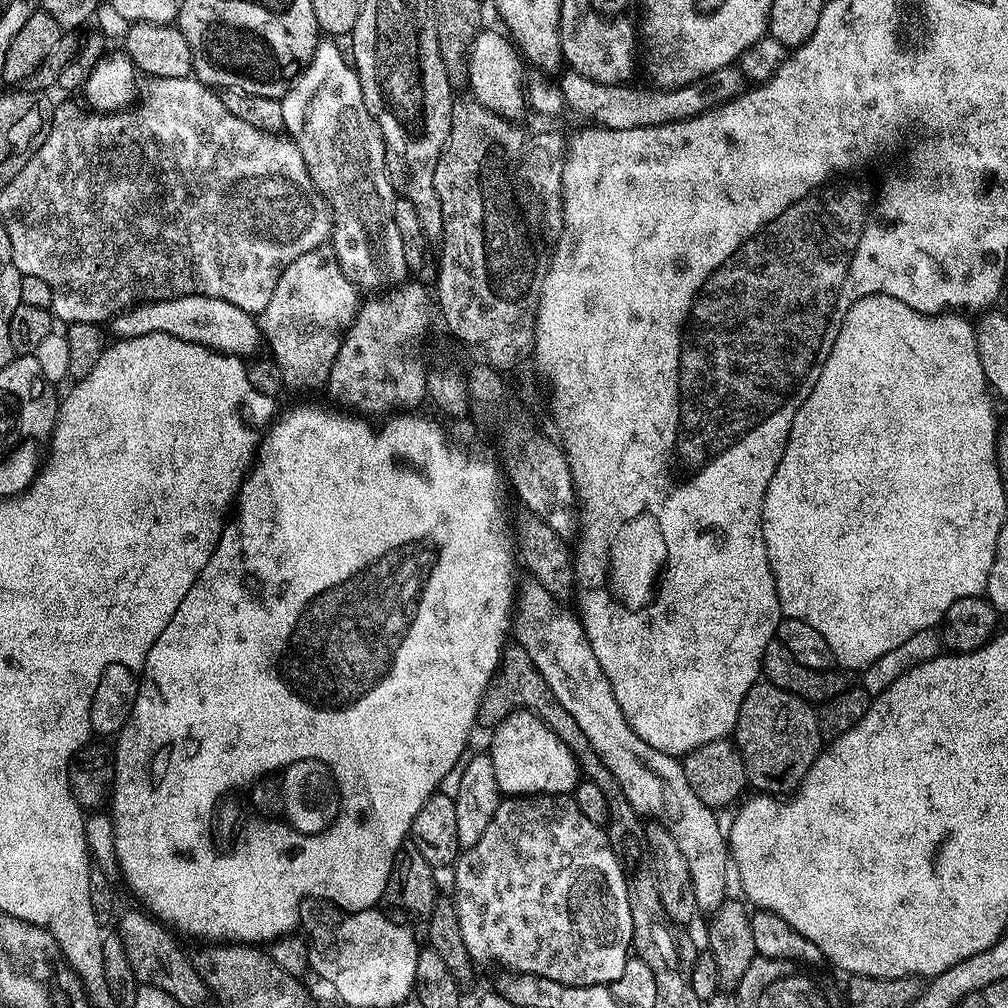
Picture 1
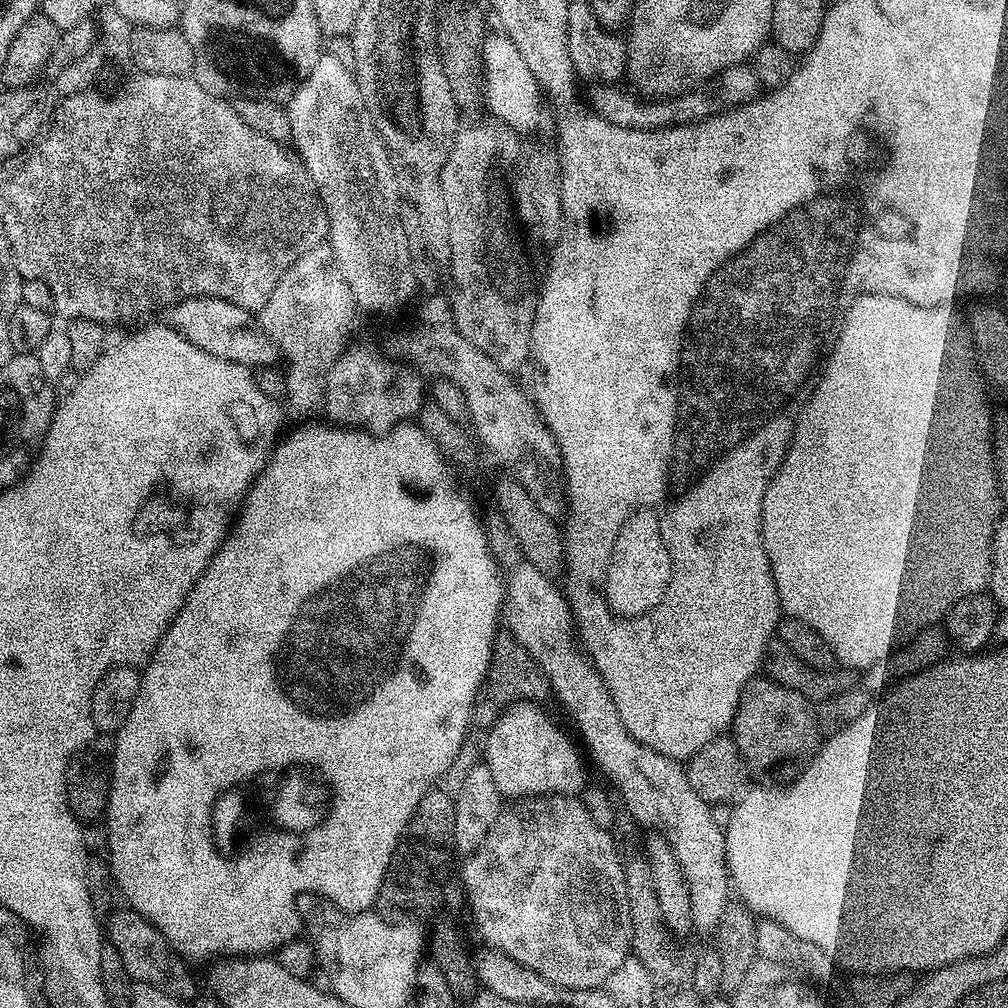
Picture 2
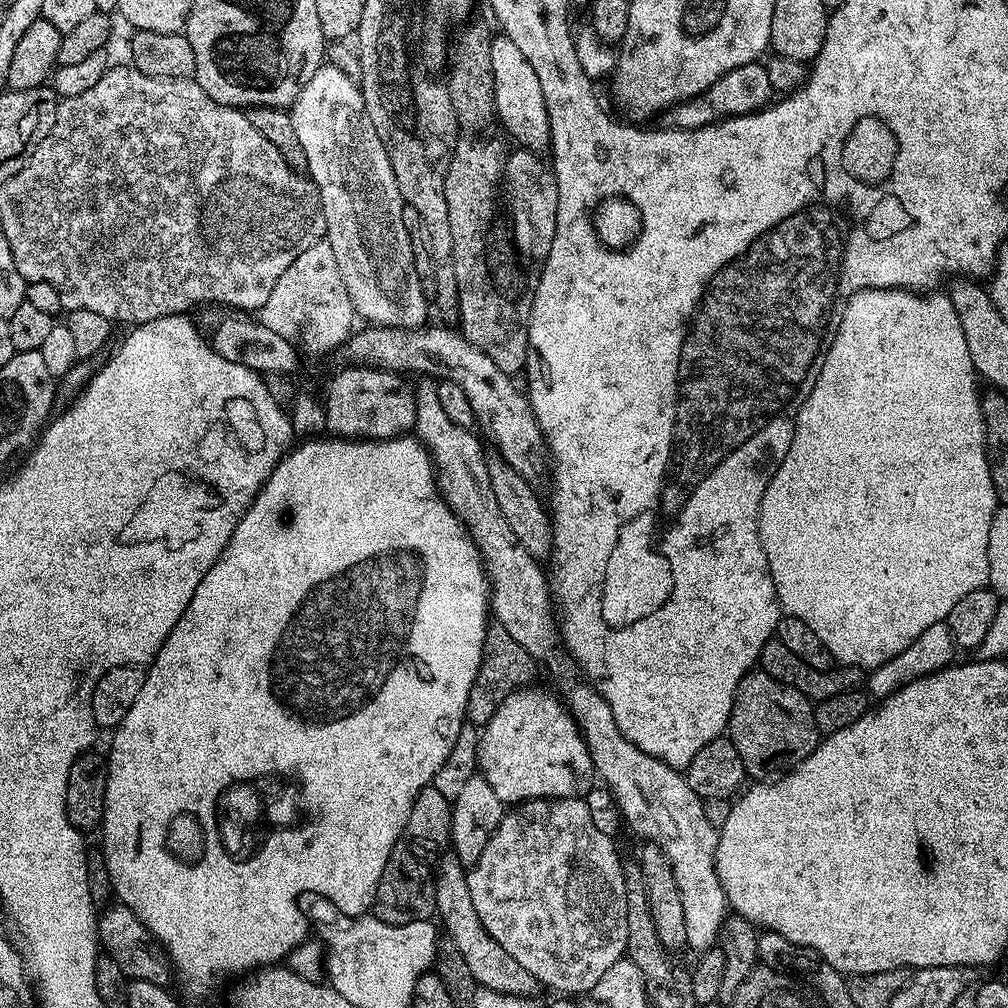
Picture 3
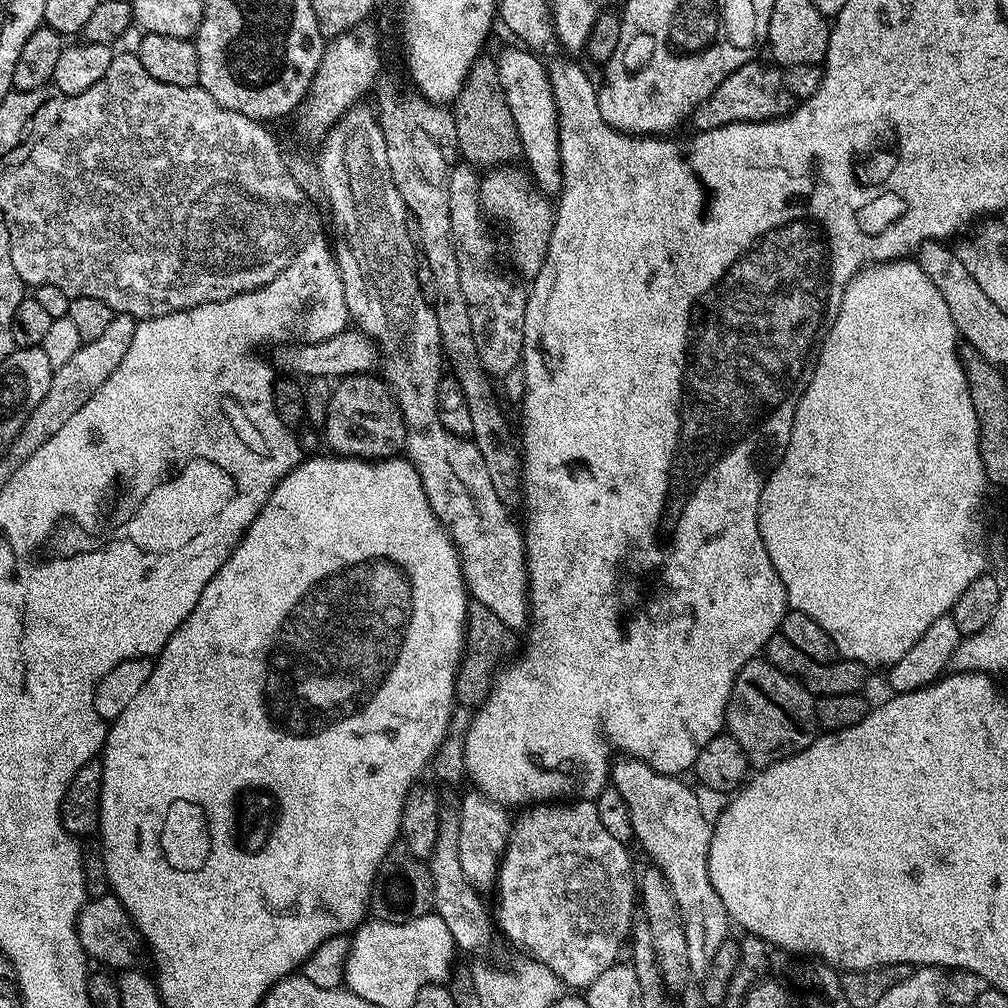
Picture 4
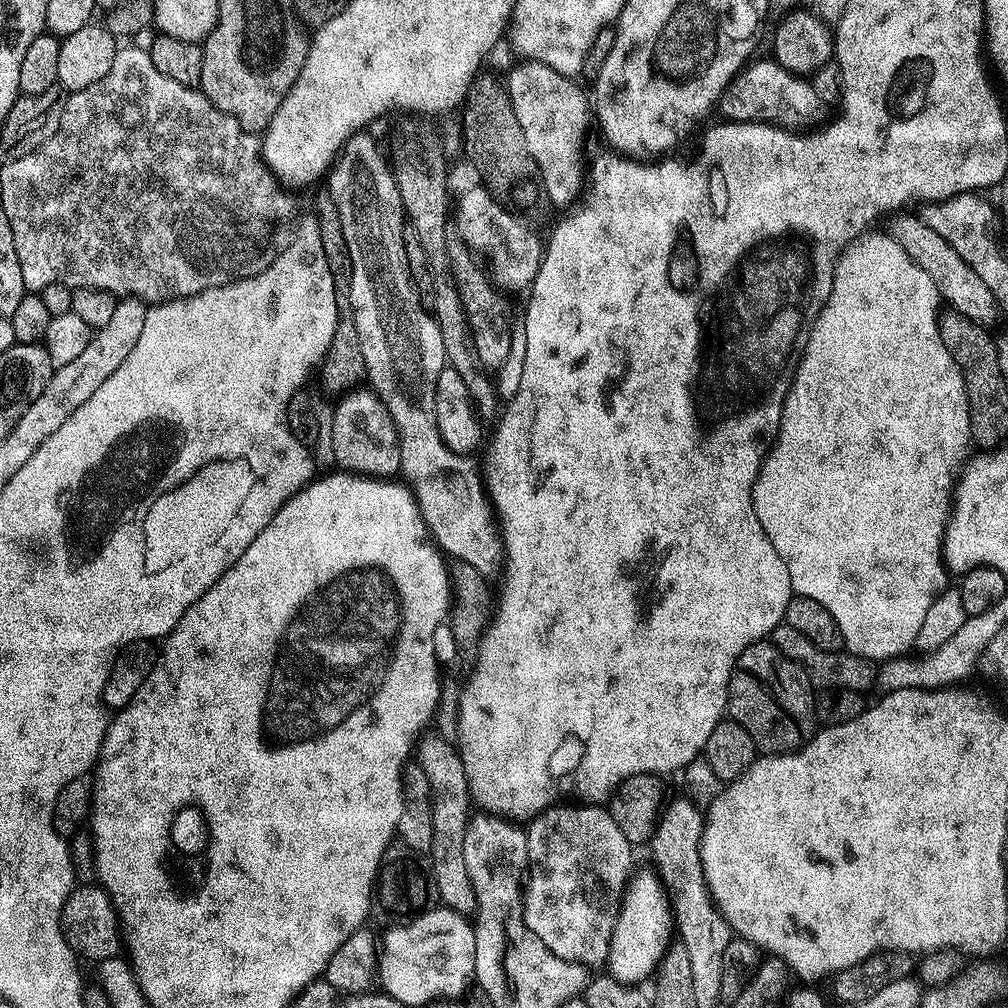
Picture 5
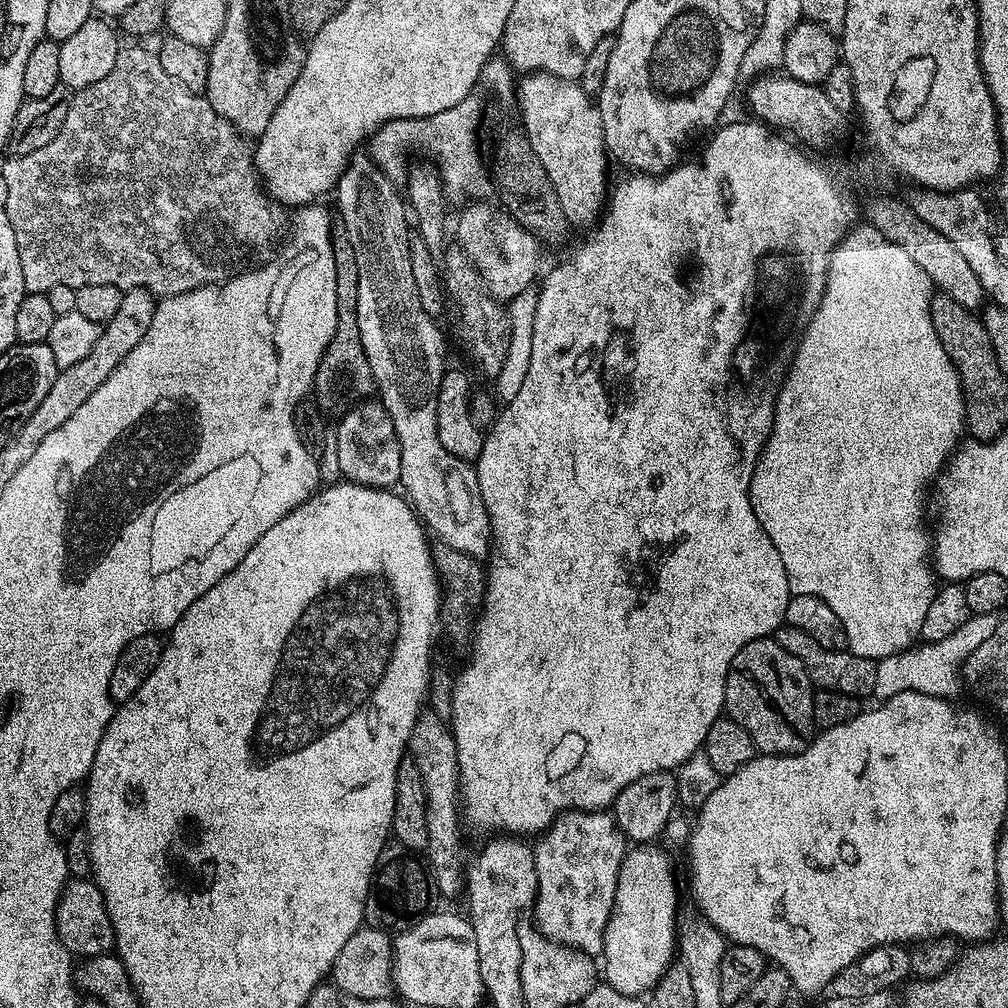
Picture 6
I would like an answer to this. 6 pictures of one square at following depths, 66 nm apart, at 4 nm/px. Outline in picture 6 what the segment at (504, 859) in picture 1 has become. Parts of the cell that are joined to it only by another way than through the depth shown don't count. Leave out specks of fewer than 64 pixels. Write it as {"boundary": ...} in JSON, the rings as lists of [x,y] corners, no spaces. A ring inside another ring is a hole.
{"boundary":[[[607,811],[563,813],[553,820],[534,844],[536,861],[536,903],[534,923],[543,936],[566,948],[574,948],[596,958],[603,953],[606,926],[612,917],[614,898],[618,890],[618,874],[626,855],[626,837],[616,826],[615,815]]]}

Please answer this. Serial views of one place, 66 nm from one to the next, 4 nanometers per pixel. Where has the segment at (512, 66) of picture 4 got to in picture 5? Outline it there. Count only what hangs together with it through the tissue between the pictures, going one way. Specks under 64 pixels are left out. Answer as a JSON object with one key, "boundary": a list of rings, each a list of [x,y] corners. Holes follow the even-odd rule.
{"boundary":[[[521,59],[520,64],[516,64],[512,69],[509,70],[508,76],[506,75],[506,87],[508,89],[508,97],[510,102],[514,106],[514,115],[518,118],[518,126],[522,126],[522,135],[526,137],[526,147],[530,149],[530,154],[534,158],[534,162],[538,162],[538,174],[540,175],[542,181],[542,192],[546,197],[546,200],[549,200],[552,204],[568,204],[571,205],[573,201],[577,199],[577,196],[581,193],[582,190],[582,179],[584,176],[583,169],[580,170],[580,148],[576,143],[580,140],[580,127],[584,124],[584,119],[589,119],[590,116],[590,96],[583,92],[582,89],[576,85],[577,81],[575,79],[563,76],[558,70],[554,70],[550,66],[546,66],[542,62],[537,60],[525,60]]]}

